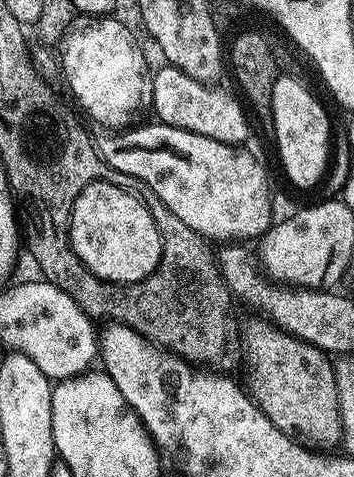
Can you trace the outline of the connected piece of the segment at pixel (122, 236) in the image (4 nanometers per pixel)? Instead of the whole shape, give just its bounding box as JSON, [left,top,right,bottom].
[70,181,162,285]

